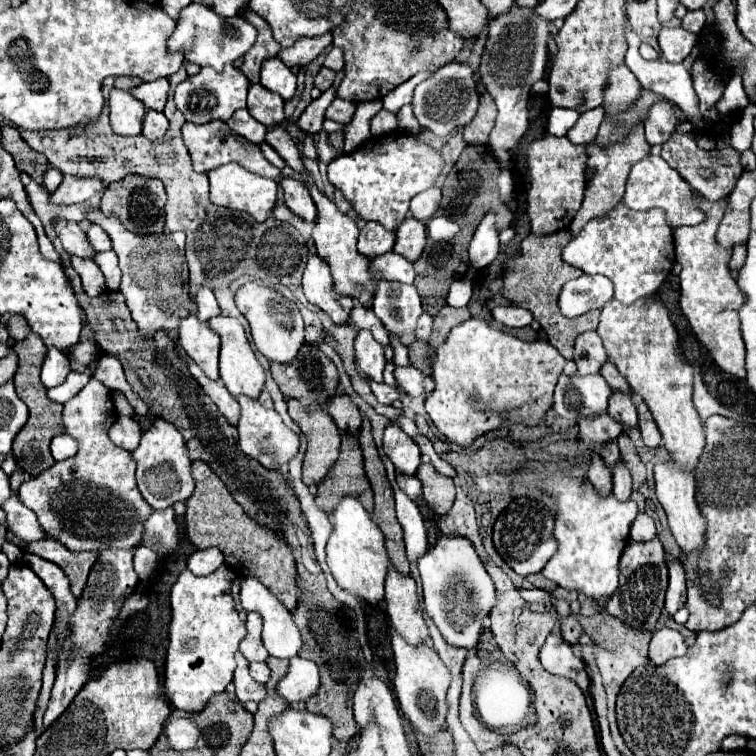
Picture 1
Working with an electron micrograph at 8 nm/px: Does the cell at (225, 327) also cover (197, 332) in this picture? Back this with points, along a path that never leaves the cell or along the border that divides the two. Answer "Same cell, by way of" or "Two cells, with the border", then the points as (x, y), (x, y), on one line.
Two cells, with the border (208, 323), (208, 325), (220, 336), (220, 379)

